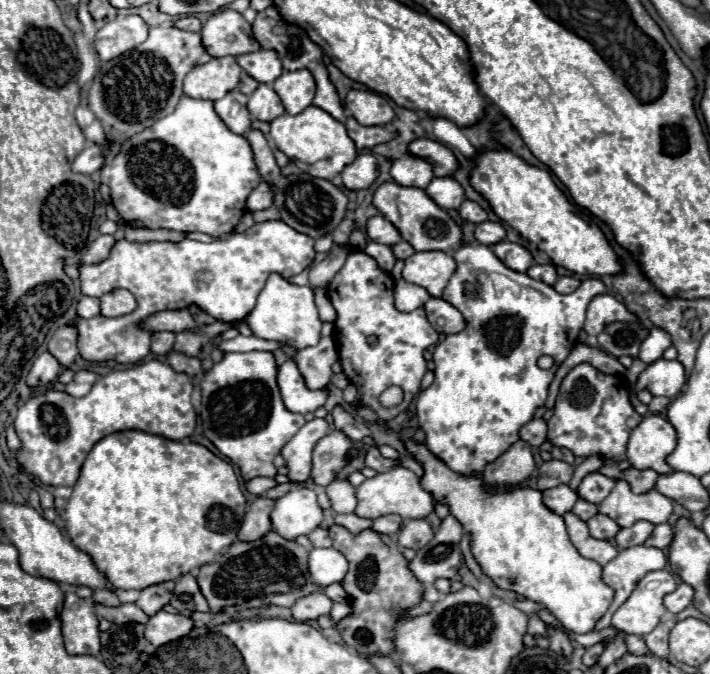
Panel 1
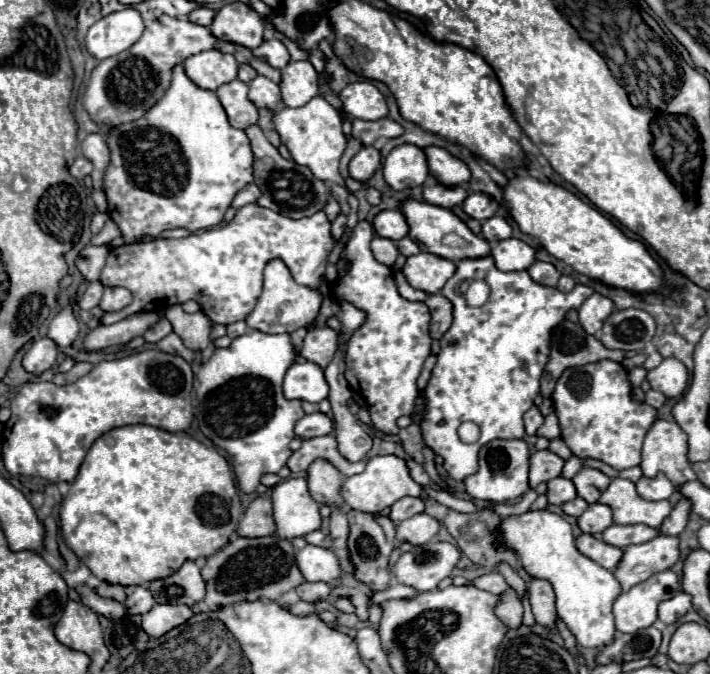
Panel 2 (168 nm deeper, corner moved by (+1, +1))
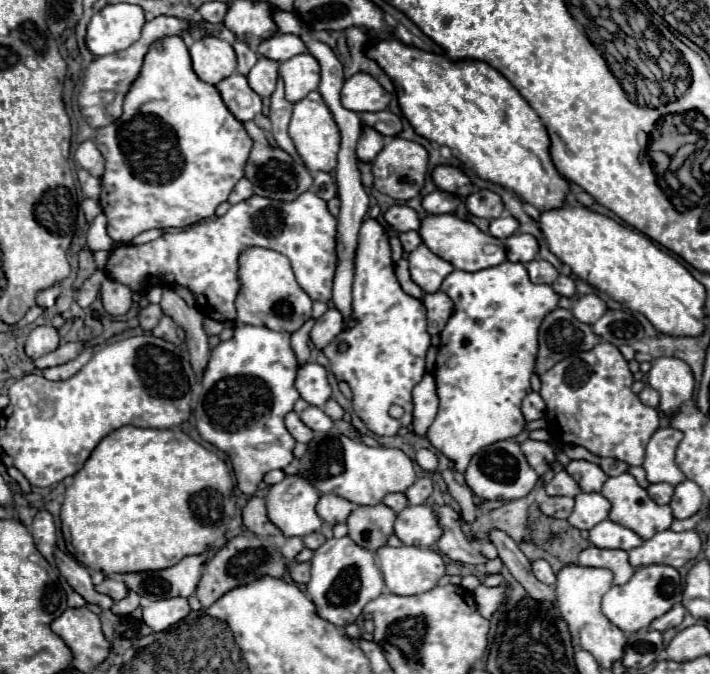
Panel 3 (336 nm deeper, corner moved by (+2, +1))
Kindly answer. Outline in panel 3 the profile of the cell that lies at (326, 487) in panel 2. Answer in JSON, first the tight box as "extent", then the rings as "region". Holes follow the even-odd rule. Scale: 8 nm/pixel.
{"extent":[318,495,354,525],"region":[[[322,495],[318,501],[318,515],[328,523],[328,525],[338,525],[338,523],[346,523],[348,515],[352,513],[354,505],[346,499],[338,499],[336,495]]]}

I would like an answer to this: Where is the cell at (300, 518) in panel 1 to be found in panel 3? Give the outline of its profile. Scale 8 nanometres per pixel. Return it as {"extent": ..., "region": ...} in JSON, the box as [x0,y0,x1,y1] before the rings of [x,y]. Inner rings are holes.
{"extent":[266,475,322,537],"region":[[[286,475],[280,483],[272,485],[266,495],[266,507],[270,521],[286,537],[304,537],[320,531],[322,519],[316,513],[320,493],[298,479],[298,475]]]}

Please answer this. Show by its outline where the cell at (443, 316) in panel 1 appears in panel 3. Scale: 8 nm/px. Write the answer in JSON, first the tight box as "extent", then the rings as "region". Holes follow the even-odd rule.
{"extent":[422,291,454,335],"region":[[[444,291],[426,293],[422,297],[422,303],[428,311],[428,331],[430,331],[430,335],[438,335],[444,329],[444,325],[448,323],[448,319],[452,317],[454,303]]]}

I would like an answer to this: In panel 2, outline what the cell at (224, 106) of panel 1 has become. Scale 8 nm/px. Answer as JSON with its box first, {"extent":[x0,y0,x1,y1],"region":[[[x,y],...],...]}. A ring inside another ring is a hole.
{"extent":[217,79,257,129],"region":[[[239,79],[219,87],[217,97],[227,113],[227,119],[237,129],[247,129],[257,123],[257,107],[247,99],[247,85]]]}

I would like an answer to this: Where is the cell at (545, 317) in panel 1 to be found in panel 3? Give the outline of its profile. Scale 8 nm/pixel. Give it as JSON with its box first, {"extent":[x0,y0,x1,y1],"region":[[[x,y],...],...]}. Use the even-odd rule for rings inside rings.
{"extent":[426,261,560,473],"region":[[[504,261],[496,267],[488,267],[476,273],[456,269],[444,279],[442,291],[454,301],[456,311],[440,333],[442,343],[434,373],[440,407],[426,435],[438,451],[442,451],[450,461],[456,463],[456,471],[464,473],[470,459],[482,447],[488,447],[500,439],[512,439],[524,429],[526,421],[520,411],[520,403],[530,391],[530,375],[538,351],[538,323],[542,321],[542,315],[546,315],[546,311],[554,311],[554,307],[558,307],[560,297],[554,295],[552,287],[530,283],[526,267],[512,261]]]}

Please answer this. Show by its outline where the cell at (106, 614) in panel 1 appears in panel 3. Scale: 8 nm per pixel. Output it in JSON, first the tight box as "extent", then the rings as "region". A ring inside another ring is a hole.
{"extent":[54,547,114,609],"region":[[[58,547],[54,549],[54,561],[56,561],[56,567],[60,571],[60,575],[68,581],[68,585],[80,593],[88,603],[96,603],[100,605],[102,609],[110,609],[114,605],[114,601],[108,597],[108,595],[100,595],[94,585],[92,585],[92,579],[90,579],[90,573],[88,569],[78,563],[72,555],[60,551]]]}

